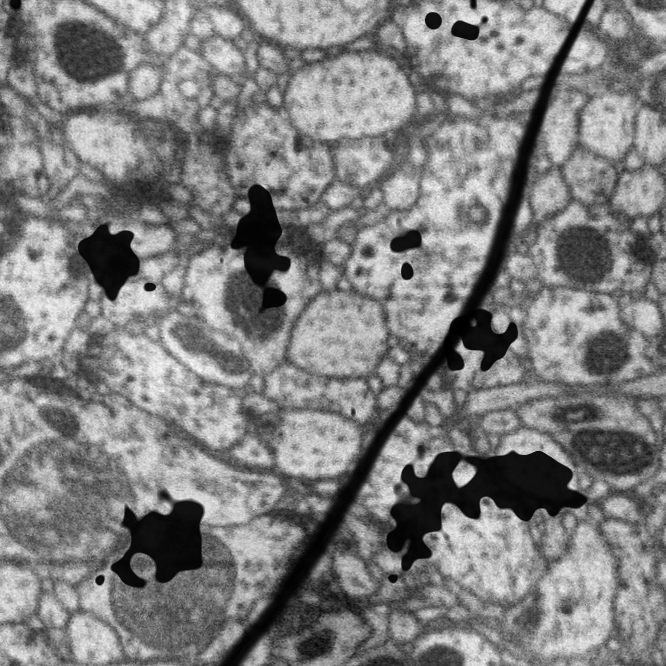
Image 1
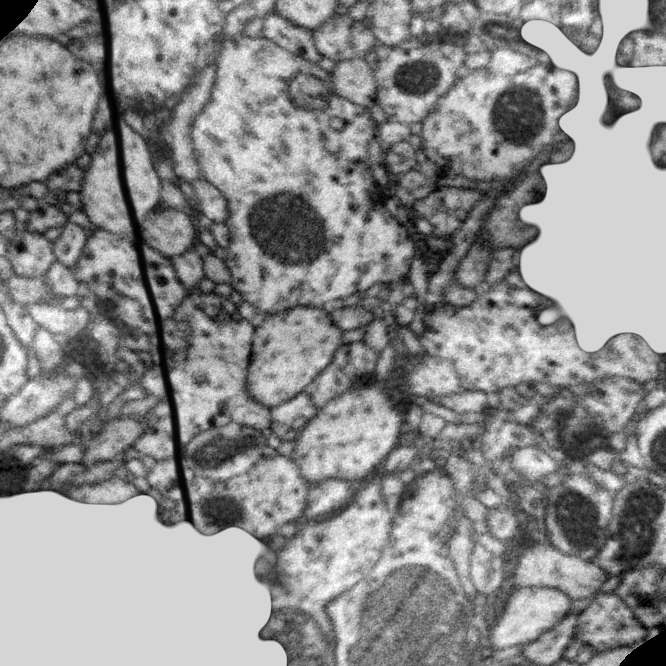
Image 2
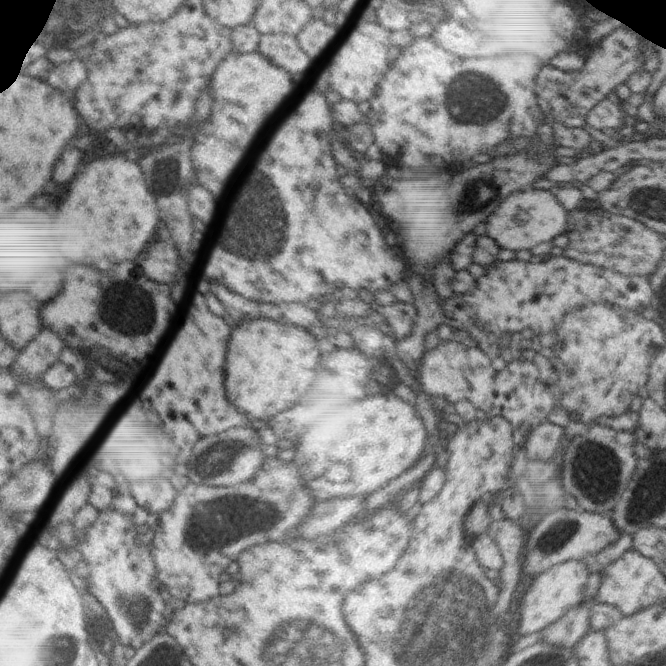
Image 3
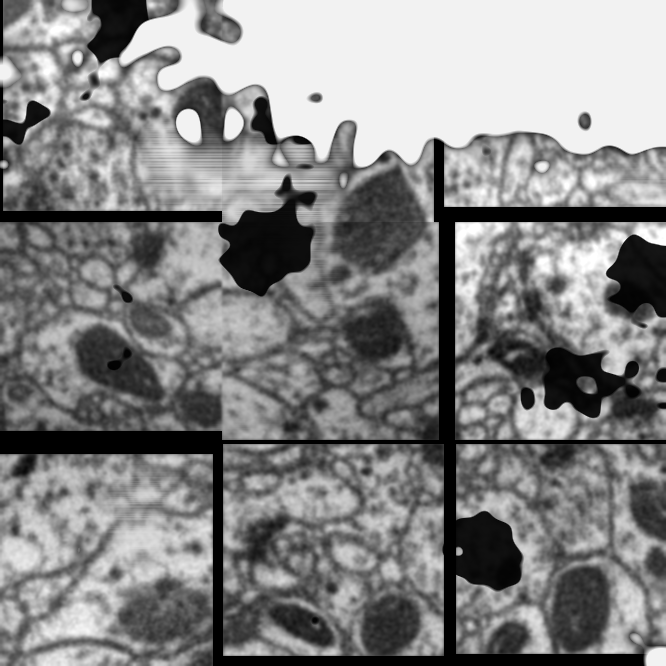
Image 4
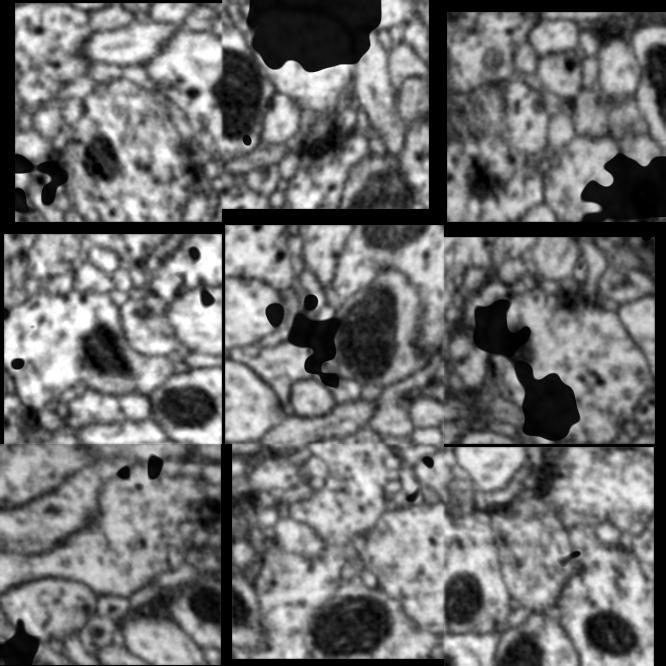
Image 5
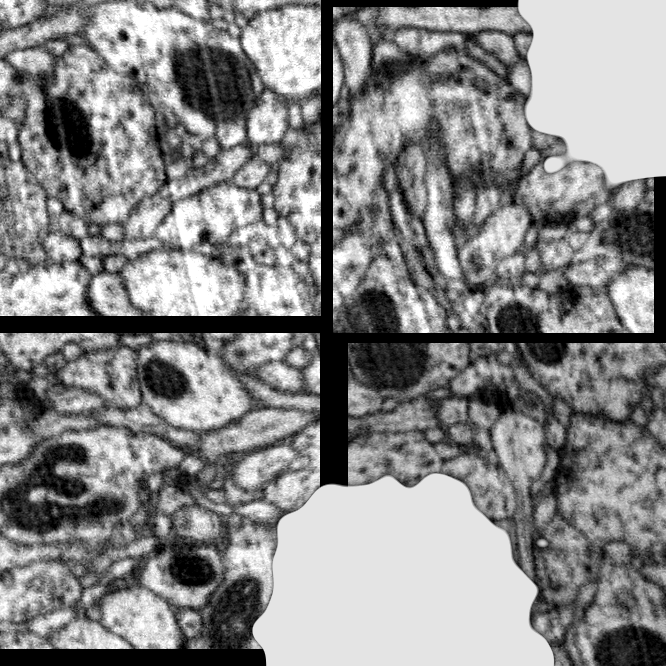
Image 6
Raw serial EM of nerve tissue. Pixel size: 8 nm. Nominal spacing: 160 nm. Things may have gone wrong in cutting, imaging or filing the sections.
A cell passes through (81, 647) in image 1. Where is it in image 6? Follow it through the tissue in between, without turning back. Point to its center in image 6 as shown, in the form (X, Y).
(46, 586)

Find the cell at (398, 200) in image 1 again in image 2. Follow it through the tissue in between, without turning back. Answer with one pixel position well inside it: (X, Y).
(210, 199)

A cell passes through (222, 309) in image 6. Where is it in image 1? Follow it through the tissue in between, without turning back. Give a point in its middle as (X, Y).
(338, 334)

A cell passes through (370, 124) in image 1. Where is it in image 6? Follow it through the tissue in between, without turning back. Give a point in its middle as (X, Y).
(299, 49)

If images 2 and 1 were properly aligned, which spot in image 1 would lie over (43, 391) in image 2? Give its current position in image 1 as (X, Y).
(88, 129)

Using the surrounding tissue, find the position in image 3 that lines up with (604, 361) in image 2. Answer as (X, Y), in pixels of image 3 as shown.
(599, 306)

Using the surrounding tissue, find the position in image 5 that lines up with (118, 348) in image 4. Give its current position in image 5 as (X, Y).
(114, 345)

